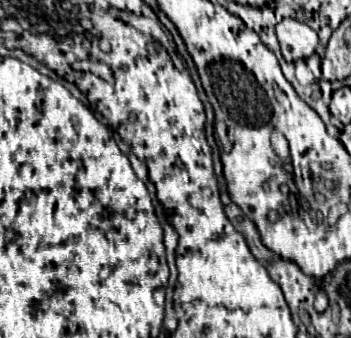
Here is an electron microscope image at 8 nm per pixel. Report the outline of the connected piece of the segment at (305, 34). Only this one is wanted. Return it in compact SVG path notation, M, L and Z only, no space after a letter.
M284 18L276 24L276 36L286 62L310 58L318 48L318 34L304 22Z

